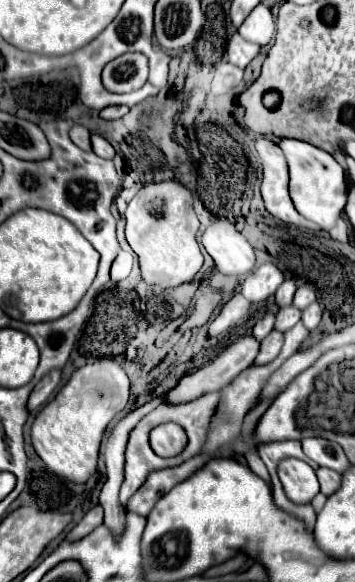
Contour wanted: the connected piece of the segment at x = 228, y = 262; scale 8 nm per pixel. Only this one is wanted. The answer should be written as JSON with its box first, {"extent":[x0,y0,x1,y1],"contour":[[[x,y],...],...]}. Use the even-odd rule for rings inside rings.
{"extent":[203,219,255,275],"contour":[[[227,219],[213,221],[203,233],[203,245],[223,275],[247,275],[255,267],[255,251]]]}

